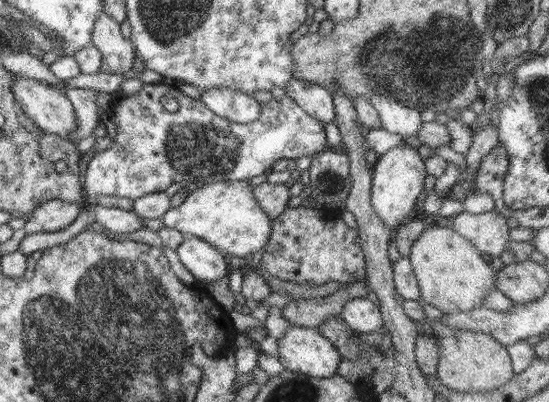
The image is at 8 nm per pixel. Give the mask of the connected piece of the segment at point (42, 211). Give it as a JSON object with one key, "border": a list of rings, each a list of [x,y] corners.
{"border":[[[62,199],[46,201],[30,213],[30,218],[25,222],[24,229],[27,234],[40,231],[61,231],[75,221],[79,215],[80,207],[79,204],[72,204]]]}

